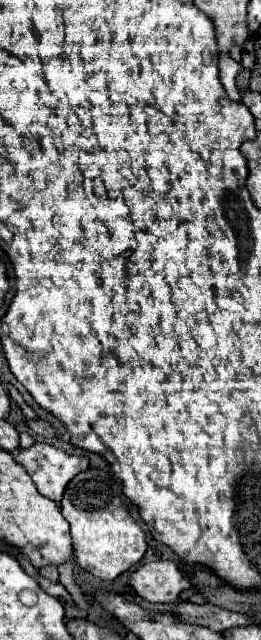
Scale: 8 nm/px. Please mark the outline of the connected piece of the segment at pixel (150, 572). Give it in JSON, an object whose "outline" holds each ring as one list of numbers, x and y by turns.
{"outline":[[152,561,130,575,134,591,150,603,174,603,182,591,190,589,190,579,180,573,174,561]]}

